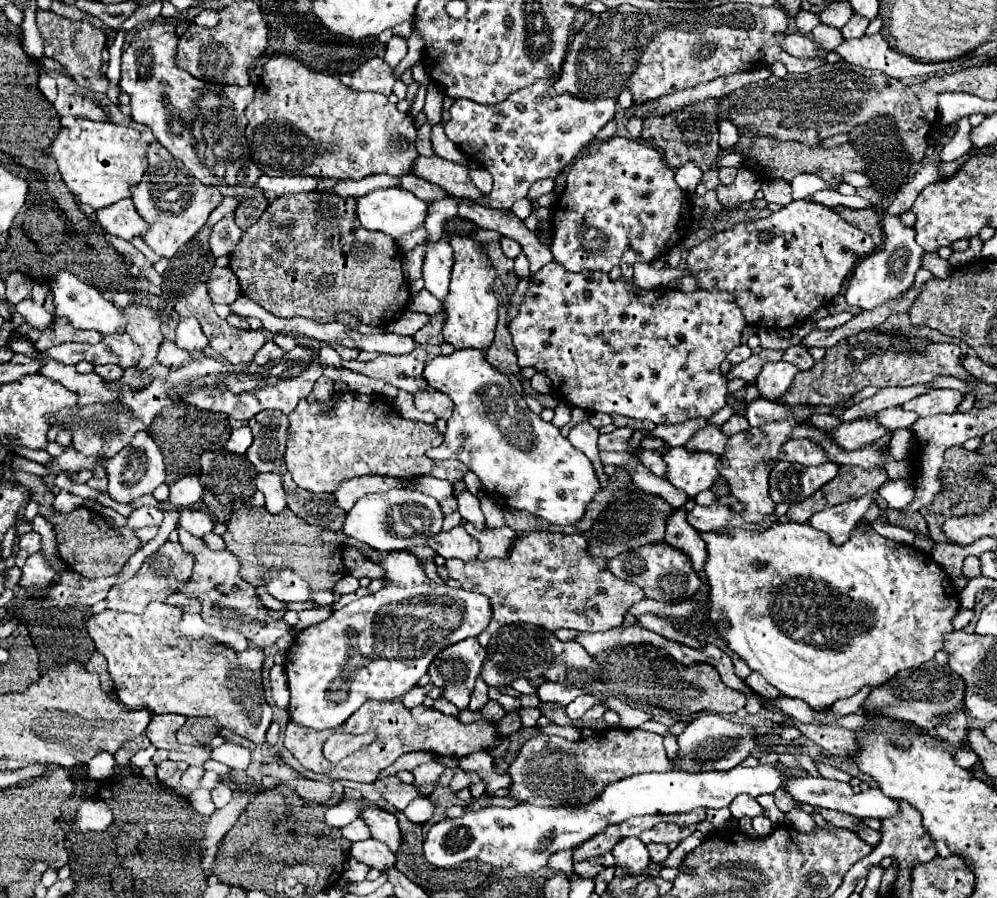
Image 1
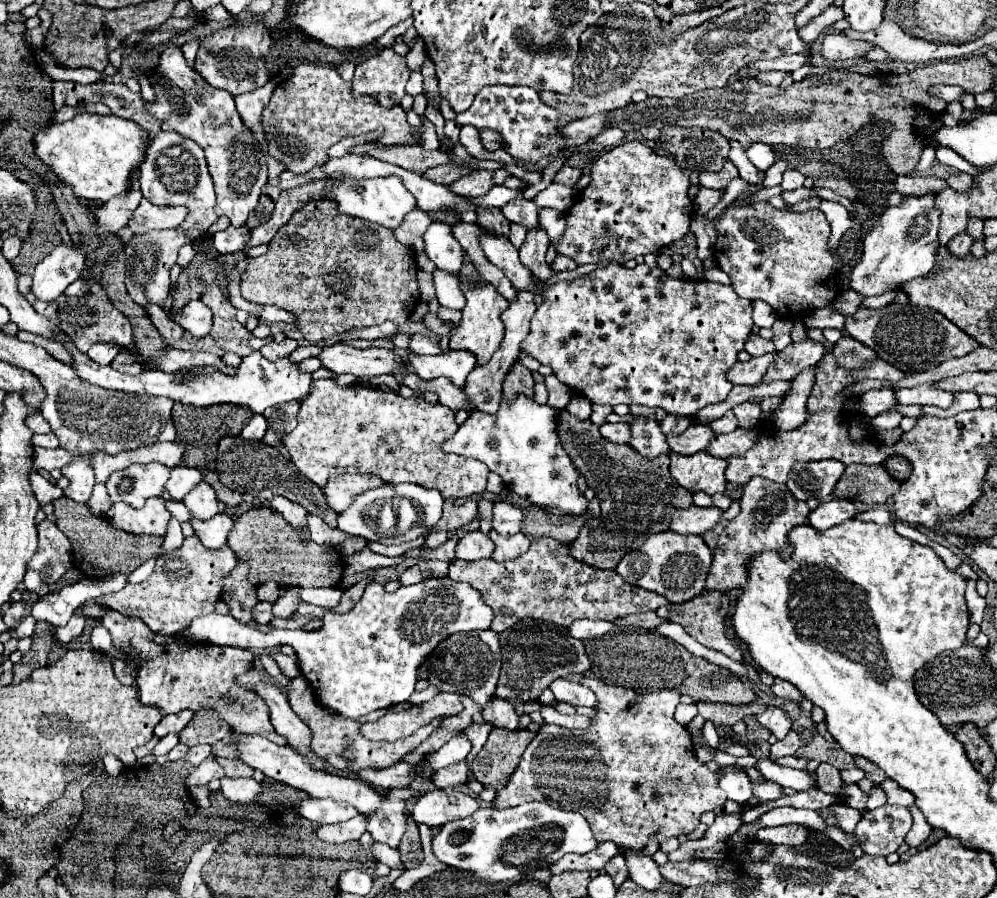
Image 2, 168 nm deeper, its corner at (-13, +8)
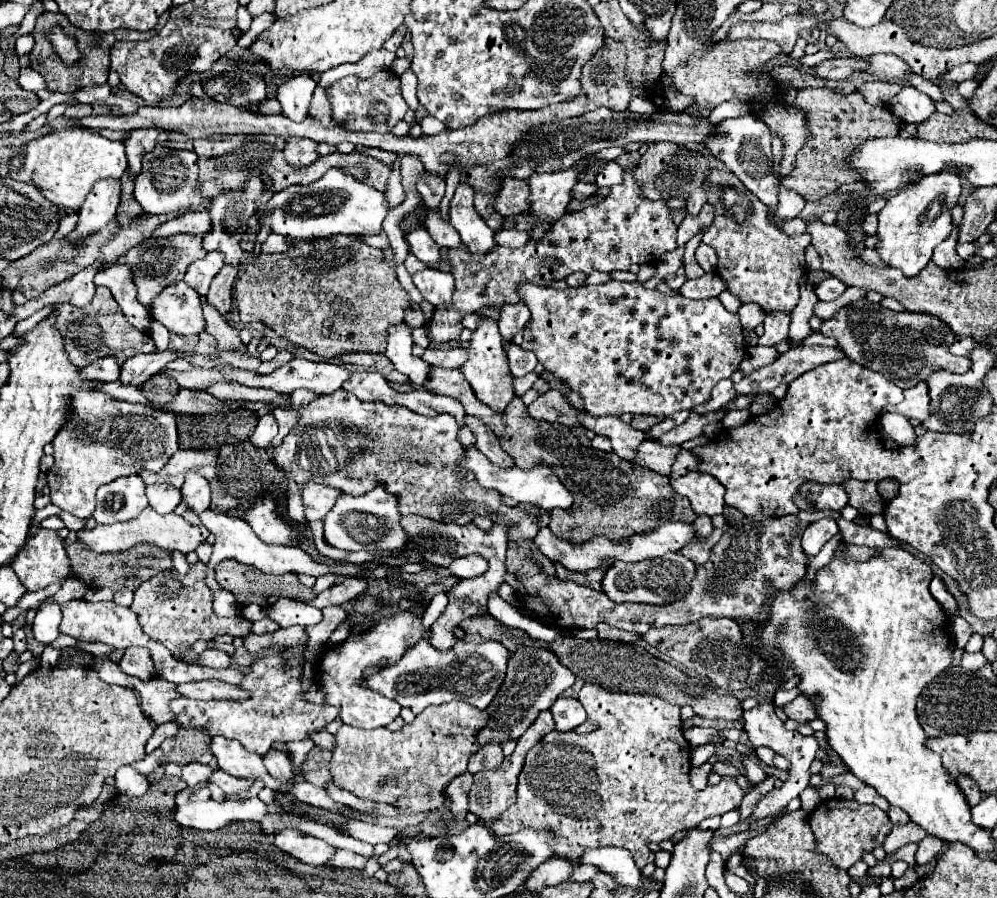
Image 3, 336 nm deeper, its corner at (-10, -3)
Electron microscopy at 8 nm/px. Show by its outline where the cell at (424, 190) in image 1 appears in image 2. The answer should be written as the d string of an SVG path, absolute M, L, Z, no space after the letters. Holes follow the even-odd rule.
M472 170L466 176L460 176L456 182L448 186L454 194L460 196L482 196L494 186L492 182L492 172L490 170Z

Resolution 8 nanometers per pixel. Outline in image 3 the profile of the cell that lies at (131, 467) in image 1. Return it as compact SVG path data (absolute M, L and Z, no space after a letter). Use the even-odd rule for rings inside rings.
M139 475L119 477L97 491L93 519L103 525L135 519L147 507L145 483Z

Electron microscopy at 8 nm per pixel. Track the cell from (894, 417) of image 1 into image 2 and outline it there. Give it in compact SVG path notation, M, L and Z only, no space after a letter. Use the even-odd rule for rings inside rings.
M958 392L954 396L956 396L956 400L954 400L954 404L950 408L922 406L922 414L930 414L930 416L938 416L938 418L950 418L954 414L980 408L980 400L978 400L978 394L976 392Z

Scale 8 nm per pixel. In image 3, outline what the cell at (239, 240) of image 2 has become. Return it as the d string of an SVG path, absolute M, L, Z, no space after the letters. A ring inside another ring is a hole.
M219 251L207 253L203 259L191 263L191 267L187 269L183 281L191 289L195 289L201 297L205 297L207 291L209 291L209 285L211 285L213 277L221 271L221 267L223 267L223 257L219 255Z

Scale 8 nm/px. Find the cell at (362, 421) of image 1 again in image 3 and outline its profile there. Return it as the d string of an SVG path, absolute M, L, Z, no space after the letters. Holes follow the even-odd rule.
M341 389L341 393L335 391L331 395L315 399L309 407L301 411L301 421L291 429L291 433L281 441L281 445L275 447L273 459L279 465L283 465L299 485L313 481L313 483L337 487L339 491L351 495L361 495L375 489L377 485L383 485L389 495L397 497L401 515L415 513L421 517L443 521L443 511L445 511L445 521L449 523L453 521L471 523L477 515L483 515L483 517L491 517L493 523L511 525L511 529L507 531L509 541L533 539L539 531L537 525L539 519L535 515L529 515L525 509L505 505L497 491L481 487L475 481L473 473L461 467L465 449L459 443L457 433L459 433L459 425L455 417L447 413L437 417L423 417L401 405L359 401L355 395Z

